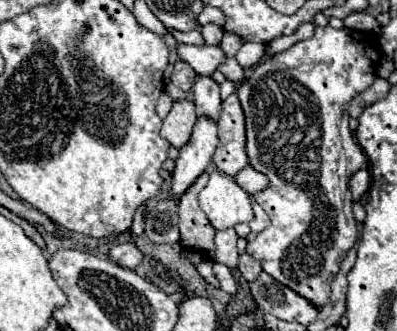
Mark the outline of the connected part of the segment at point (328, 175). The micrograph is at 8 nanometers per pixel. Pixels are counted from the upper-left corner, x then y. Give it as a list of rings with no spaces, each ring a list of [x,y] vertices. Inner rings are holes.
[[[315,27],[315,35],[309,41],[299,41],[287,51],[261,61],[251,77],[241,85],[241,91],[245,93],[237,93],[247,119],[249,165],[271,181],[267,189],[255,195],[255,201],[267,211],[271,225],[247,243],[247,253],[261,261],[265,273],[303,295],[317,309],[329,303],[331,281],[339,273],[345,253],[357,241],[357,221],[351,213],[353,199],[349,179],[355,171],[367,169],[369,163],[349,129],[347,107],[349,95],[361,93],[371,85],[371,79],[375,79],[375,61],[379,61],[379,49],[369,49],[367,57],[367,53],[361,51],[361,45],[353,39],[351,29],[337,31],[333,27]],[[313,87],[325,87],[319,103],[319,117],[313,113]]]

